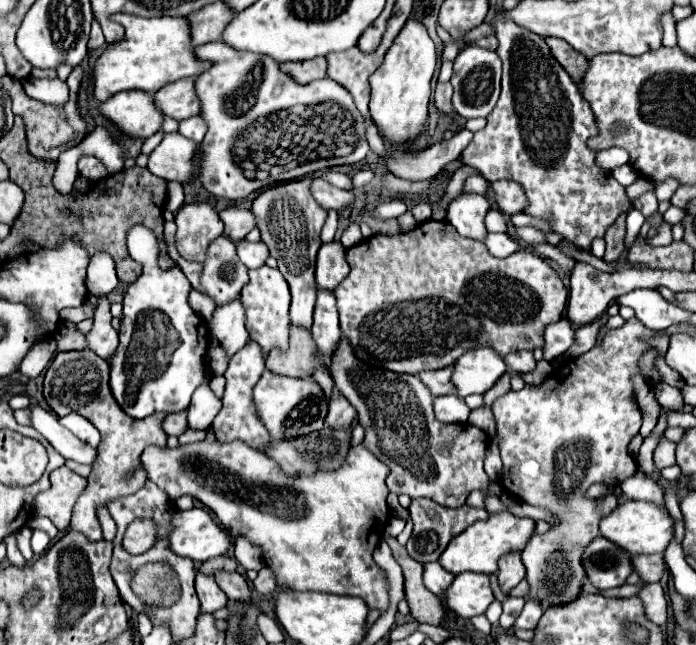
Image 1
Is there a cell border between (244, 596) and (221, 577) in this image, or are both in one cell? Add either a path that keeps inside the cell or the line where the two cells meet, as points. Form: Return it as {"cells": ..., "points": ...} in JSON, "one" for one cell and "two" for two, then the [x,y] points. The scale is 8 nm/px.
{"cells":"one","points":[[232,589]]}

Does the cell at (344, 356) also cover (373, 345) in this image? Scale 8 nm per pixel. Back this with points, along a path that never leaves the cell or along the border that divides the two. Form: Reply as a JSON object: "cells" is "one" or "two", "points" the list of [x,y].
{"cells":"two","points":[[343,337],[346,337],[349,343],[352,343],[356,356],[365,363],[377,365],[377,367],[386,368],[386,370],[400,374],[417,375]]}

